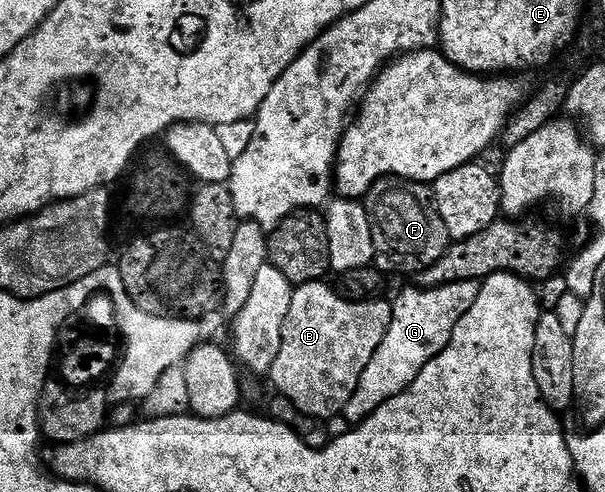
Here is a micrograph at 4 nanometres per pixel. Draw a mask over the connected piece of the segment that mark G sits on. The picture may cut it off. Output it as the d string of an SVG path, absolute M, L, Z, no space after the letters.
M465 280L435 287L412 286L403 289L392 301L389 330L373 354L344 415L351 424L369 417L389 398L408 388L417 374L448 345L461 318L469 312L480 294L481 282Z

